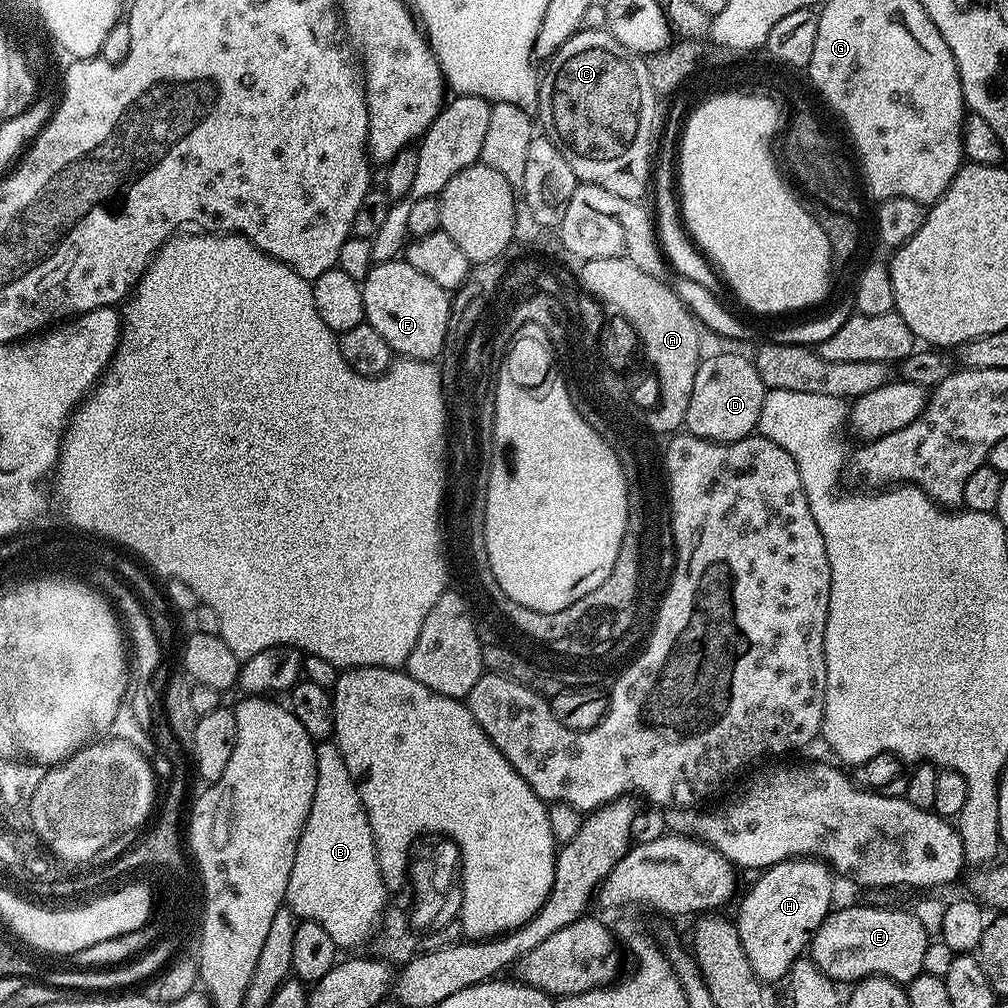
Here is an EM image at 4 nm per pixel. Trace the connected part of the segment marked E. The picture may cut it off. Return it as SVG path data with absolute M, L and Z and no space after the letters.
M868 904L839 908L829 912L812 934L810 955L822 974L837 982L859 982L866 976L885 976L901 986L907 986L922 975L922 958L926 958L930 935L915 911L871 908Z

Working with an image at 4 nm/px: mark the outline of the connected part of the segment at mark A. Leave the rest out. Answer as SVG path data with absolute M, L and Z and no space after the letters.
M594 258L583 261L579 267L578 281L581 288L600 304L610 302L615 310L623 310L640 328L648 352L660 371L660 380L663 381L664 402L652 416L652 425L655 425L658 434L675 433L686 418L686 406L690 406L690 390L694 390L694 374L698 374L702 359L701 325L684 304L681 293L663 284L665 281L661 277L646 274L646 270L638 270L634 262L626 262L622 258Z

